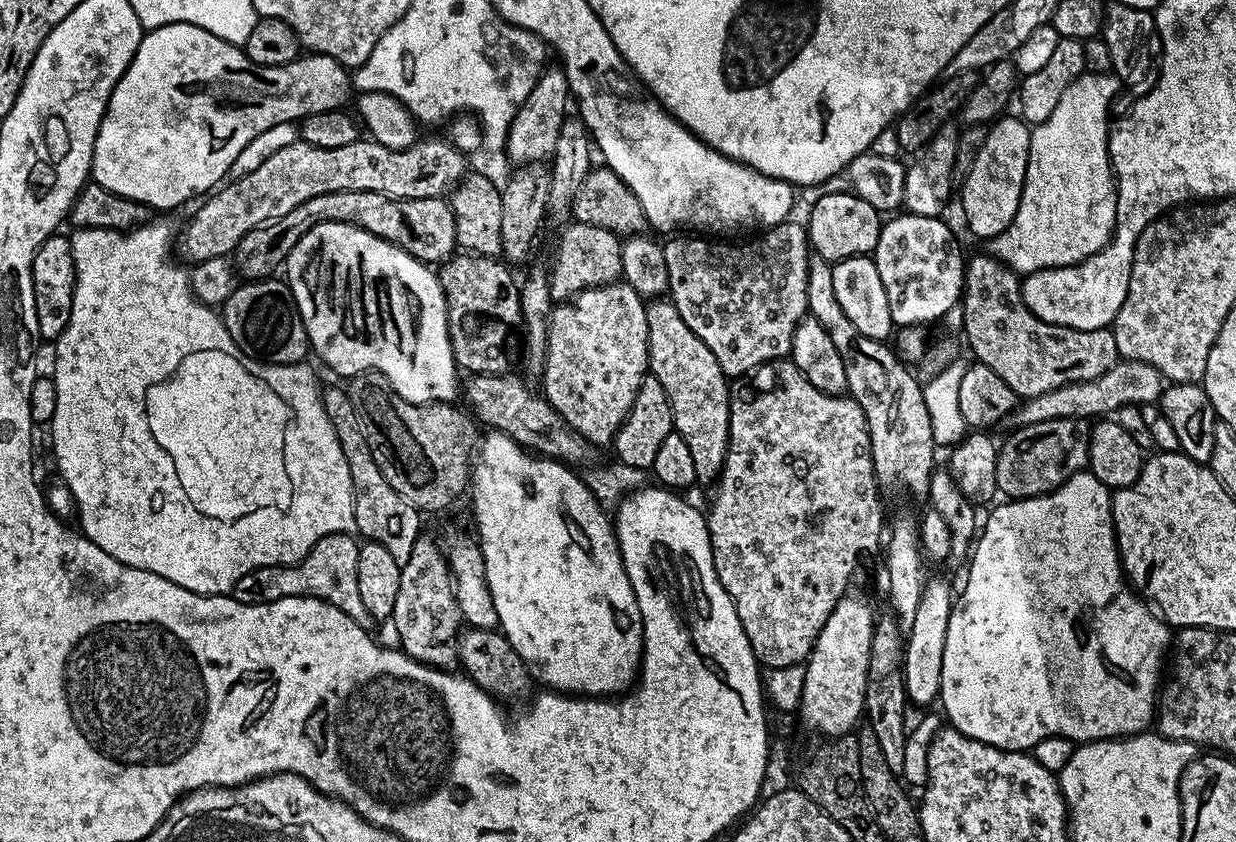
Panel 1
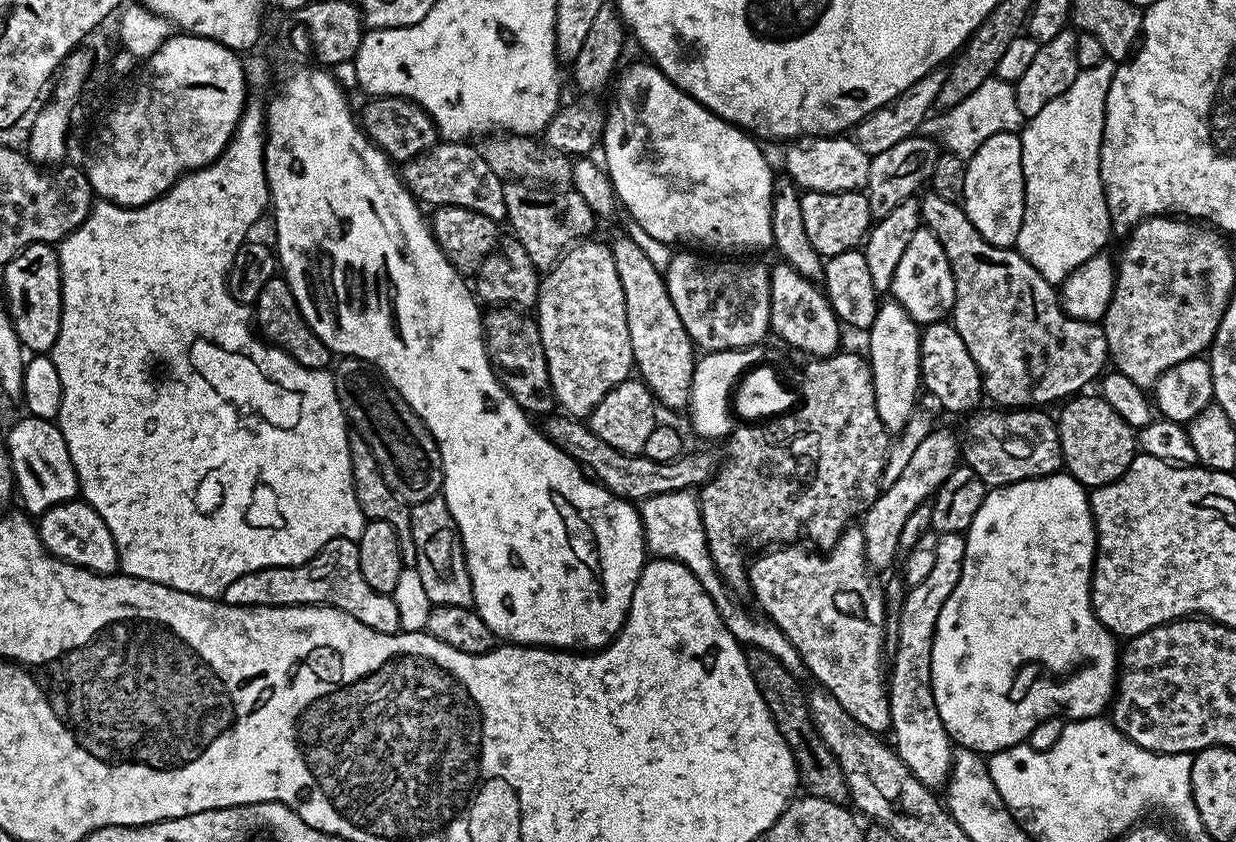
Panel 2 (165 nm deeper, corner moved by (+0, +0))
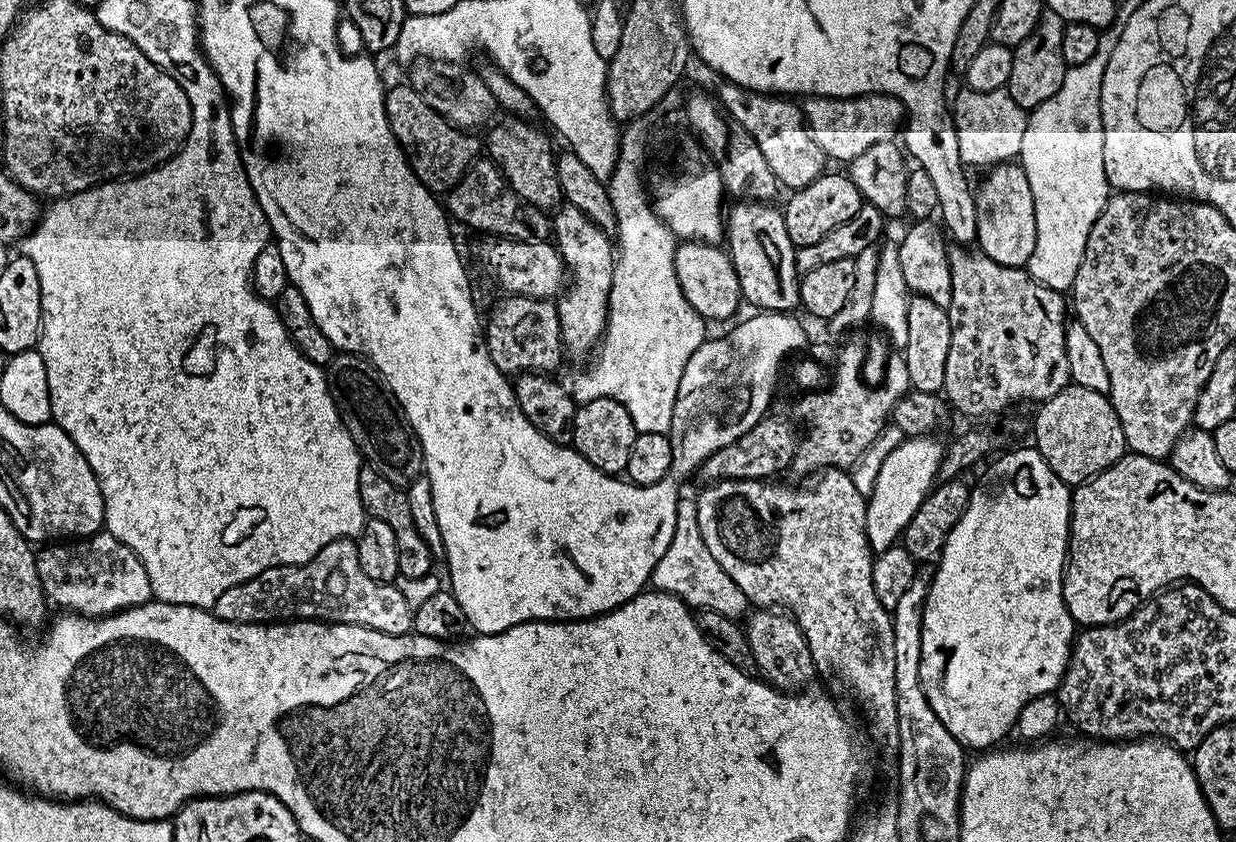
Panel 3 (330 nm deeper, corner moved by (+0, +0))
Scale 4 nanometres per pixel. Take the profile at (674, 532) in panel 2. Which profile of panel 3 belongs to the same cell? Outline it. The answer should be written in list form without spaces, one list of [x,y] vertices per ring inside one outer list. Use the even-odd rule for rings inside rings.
[[[682,498],[678,504],[672,544],[658,560],[652,571],[650,584],[655,591],[679,597],[694,610],[710,610],[735,620],[741,619],[747,613],[746,608],[749,609],[750,606],[750,601],[739,590],[737,583],[718,565],[707,549],[698,527],[696,502],[692,498]]]

